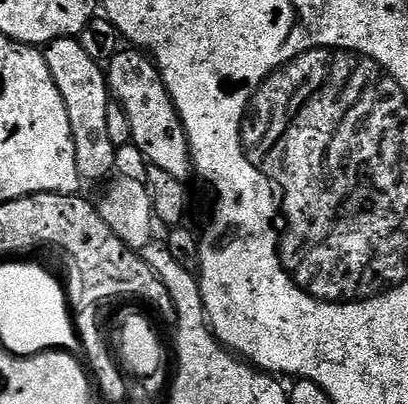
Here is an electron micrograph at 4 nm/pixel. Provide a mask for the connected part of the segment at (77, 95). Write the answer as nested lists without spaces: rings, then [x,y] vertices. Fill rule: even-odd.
[[[77,38],[52,40],[44,53],[51,78],[67,106],[67,118],[71,122],[71,134],[75,142],[75,162],[79,166],[82,181],[101,180],[109,175],[112,177],[118,147],[112,144],[111,134],[107,134],[111,93],[106,69],[91,59]]]

